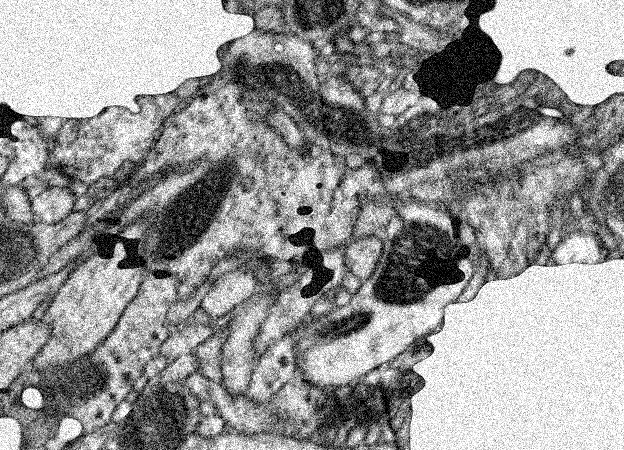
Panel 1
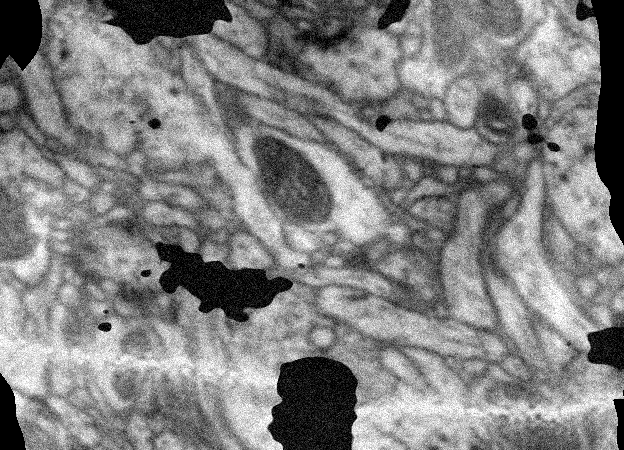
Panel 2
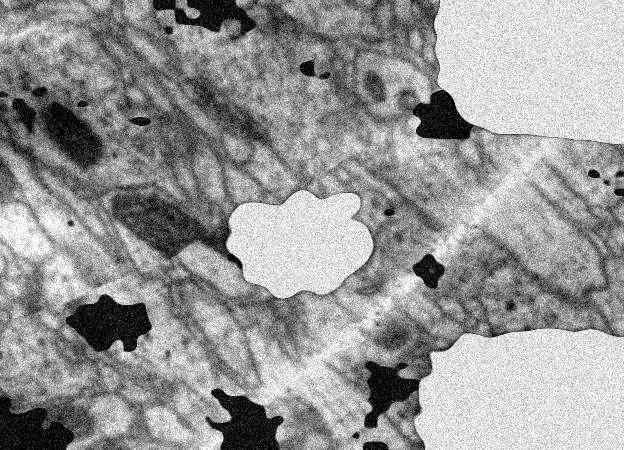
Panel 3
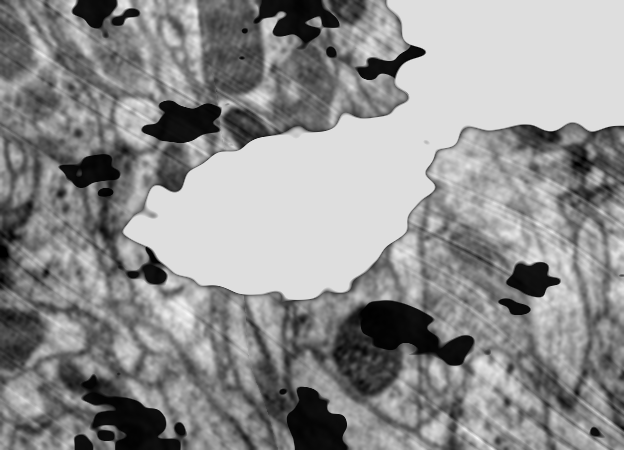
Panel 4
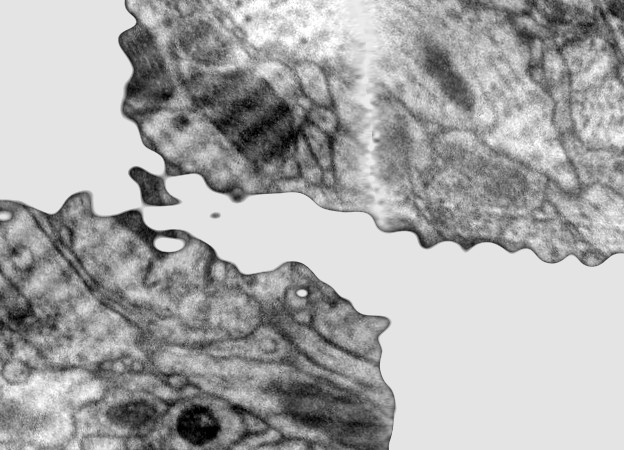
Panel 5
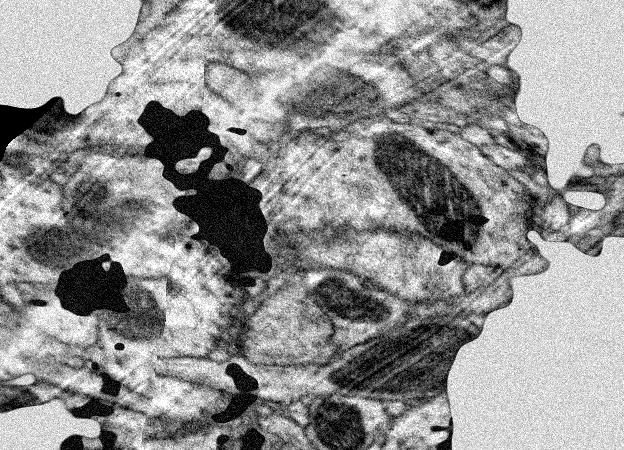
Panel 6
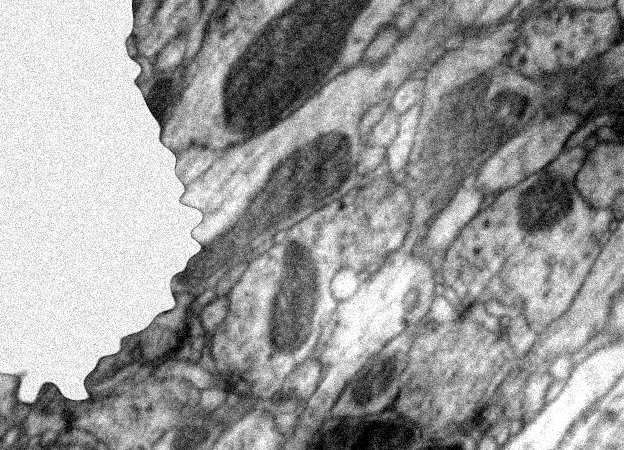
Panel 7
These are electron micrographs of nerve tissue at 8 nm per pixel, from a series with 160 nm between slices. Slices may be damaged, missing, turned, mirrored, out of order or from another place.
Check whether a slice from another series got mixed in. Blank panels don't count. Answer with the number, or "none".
none

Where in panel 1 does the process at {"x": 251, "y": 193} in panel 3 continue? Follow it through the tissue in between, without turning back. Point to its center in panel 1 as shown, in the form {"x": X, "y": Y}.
{"x": 333, "y": 224}

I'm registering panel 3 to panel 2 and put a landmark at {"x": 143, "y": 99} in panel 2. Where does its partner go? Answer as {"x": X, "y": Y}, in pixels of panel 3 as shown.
{"x": 84, "y": 119}

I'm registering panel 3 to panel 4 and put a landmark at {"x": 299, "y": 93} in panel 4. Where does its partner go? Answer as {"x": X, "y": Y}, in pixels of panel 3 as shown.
{"x": 160, "y": 147}

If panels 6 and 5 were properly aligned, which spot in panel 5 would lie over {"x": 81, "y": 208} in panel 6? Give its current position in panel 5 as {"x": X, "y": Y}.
{"x": 171, "y": 40}

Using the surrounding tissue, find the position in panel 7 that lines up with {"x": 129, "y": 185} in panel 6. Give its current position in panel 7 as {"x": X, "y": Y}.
{"x": 457, "y": 65}

